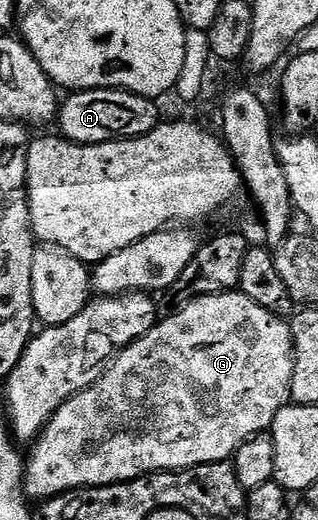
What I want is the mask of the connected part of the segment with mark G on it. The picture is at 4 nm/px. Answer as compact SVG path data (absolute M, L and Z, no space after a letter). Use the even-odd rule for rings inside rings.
M238 290L195 299L180 307L174 315L160 318L152 331L145 333L136 343L130 343L122 353L115 356L94 385L69 397L69 401L65 401L65 405L61 405L61 409L53 413L46 429L30 444L31 456L28 454L25 459L23 482L27 489L27 498L31 501L46 501L54 495L64 495L67 491L80 491L82 487L108 487L114 483L128 483L130 479L141 479L144 475L155 474L156 471L184 471L206 463L228 462L245 441L249 441L254 435L270 432L277 413L288 406L292 381L293 341L286 318L271 315L269 309L261 309L261 305L249 301L249 297Z

